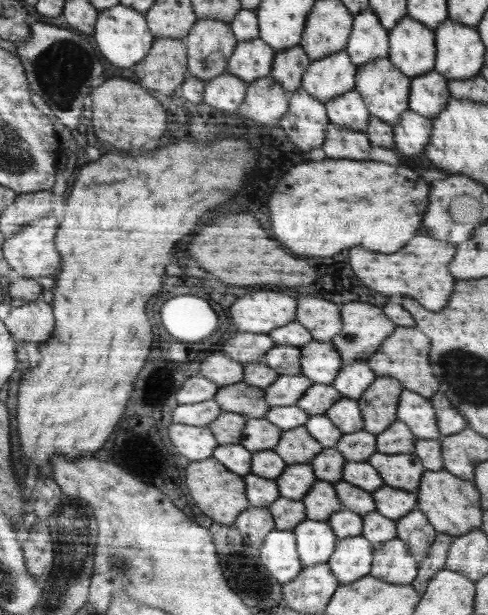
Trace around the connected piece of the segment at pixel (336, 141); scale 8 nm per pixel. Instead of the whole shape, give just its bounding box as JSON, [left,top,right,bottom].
[320,122,371,160]

